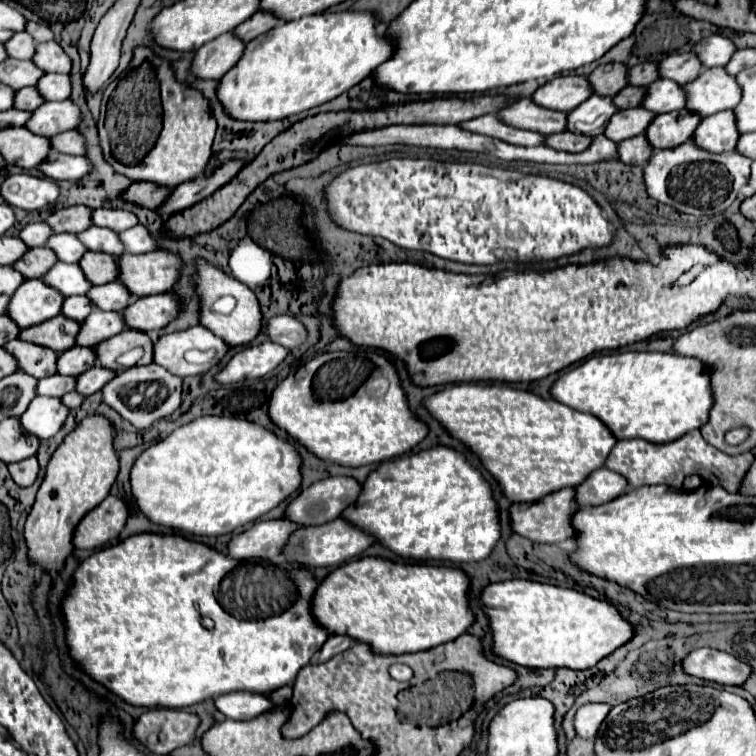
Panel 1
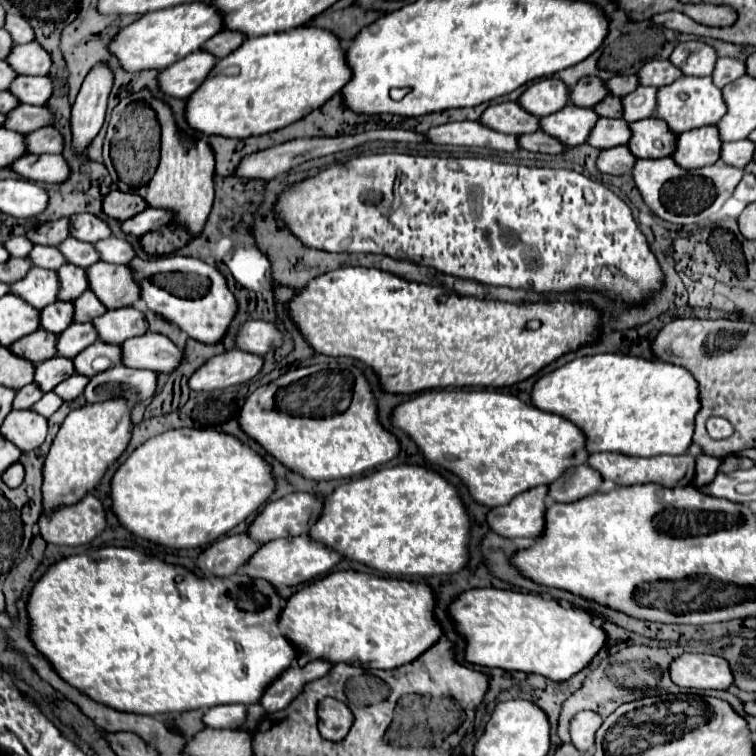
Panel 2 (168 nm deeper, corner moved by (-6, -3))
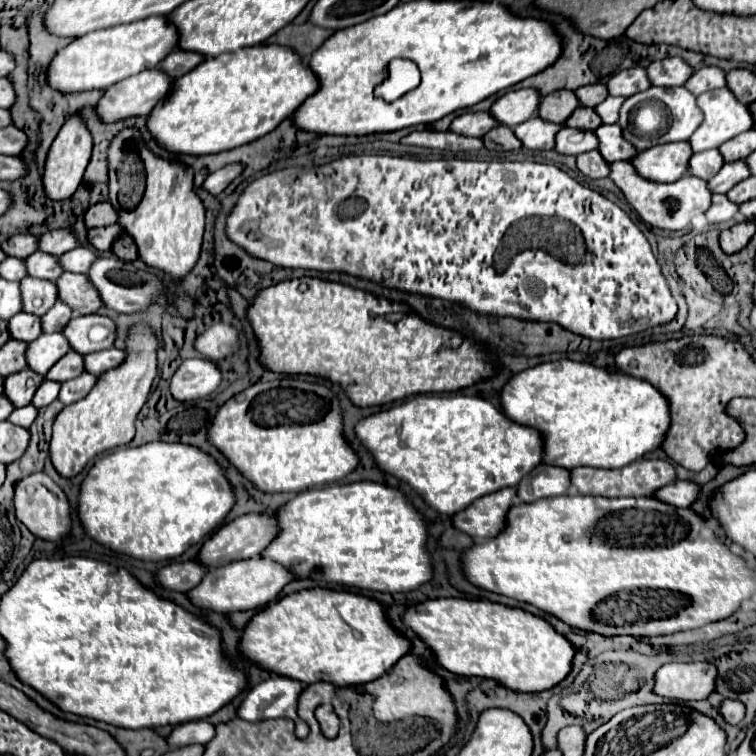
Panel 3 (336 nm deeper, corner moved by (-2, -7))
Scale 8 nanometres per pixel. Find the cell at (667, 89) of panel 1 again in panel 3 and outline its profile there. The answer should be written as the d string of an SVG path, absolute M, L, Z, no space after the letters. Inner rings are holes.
M607 97L603 103L599 103L595 107L595 111L601 115L603 123L617 123L623 101L625 101L623 97Z

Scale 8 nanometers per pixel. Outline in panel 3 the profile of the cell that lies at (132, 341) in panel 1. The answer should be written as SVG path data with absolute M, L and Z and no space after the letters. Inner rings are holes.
M69 351L65 357L61 357L61 361L57 361L57 363L49 369L49 373L47 373L45 377L63 383L63 381L69 381L69 379L79 377L83 371L85 371L83 355L77 353L77 351Z

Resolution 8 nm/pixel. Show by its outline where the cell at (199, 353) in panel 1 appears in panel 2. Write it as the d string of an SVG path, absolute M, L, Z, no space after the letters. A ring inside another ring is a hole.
M145 333L121 345L121 363L133 369L173 373L183 359L183 347L173 345L165 335Z

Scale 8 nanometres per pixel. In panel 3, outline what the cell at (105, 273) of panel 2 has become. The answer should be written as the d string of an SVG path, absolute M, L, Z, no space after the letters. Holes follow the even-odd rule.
M63 273L57 281L59 299L65 301L77 315L89 315L105 307L97 287L83 273Z

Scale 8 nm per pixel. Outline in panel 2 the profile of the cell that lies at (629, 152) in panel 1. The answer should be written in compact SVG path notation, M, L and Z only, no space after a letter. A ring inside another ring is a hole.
M625 145L603 149L597 157L597 169L601 173L609 173L609 175L629 173L633 169L633 163L635 163L635 157L631 155L631 151Z

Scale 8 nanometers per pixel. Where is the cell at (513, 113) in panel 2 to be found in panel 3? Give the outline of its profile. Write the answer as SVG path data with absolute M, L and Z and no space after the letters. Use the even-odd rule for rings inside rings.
M463 113L451 123L451 131L457 131L459 135L469 135L469 137L485 137L491 129L499 127L501 123L489 113Z

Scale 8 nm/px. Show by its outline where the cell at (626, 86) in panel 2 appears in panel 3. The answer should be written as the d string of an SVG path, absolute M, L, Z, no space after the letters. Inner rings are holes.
M587 85L587 87L581 87L579 91L575 91L577 97L581 99L581 105L587 105L587 107L595 107L599 105L607 95L607 85Z

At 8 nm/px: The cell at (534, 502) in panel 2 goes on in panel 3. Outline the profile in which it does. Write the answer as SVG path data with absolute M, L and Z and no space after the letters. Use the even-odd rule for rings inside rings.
M507 487L471 503L465 511L453 515L453 525L477 539L495 539L507 525L509 509L517 499L517 489Z

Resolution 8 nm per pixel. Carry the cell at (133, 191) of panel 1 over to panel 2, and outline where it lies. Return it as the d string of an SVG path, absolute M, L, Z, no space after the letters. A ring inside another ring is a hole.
M111 191L105 199L103 199L103 209L105 215L117 221L125 221L135 217L137 213L145 211L145 201L137 195L137 193L121 193L121 191Z

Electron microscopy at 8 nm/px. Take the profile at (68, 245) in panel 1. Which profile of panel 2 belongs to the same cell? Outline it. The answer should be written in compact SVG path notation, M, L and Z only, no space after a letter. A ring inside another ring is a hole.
M35 245L33 251L27 255L27 259L33 259L33 267L43 267L43 269L59 269L65 265L63 255L55 247L43 247Z

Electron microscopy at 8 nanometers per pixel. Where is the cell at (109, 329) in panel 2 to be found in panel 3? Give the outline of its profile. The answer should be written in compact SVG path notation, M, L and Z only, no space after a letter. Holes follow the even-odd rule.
M85 315L85 317L73 317L67 327L63 329L65 337L69 339L71 347L77 349L81 355L111 349L115 343L115 323L109 317L103 315ZM99 327L101 337L93 335L93 329Z

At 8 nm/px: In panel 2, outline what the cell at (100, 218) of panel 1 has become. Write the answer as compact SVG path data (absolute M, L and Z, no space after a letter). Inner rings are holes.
M81 213L81 215L69 217L69 225L71 225L69 237L75 237L85 243L95 243L99 239L107 239L111 233L107 223L103 223L101 219L97 219L91 213Z

